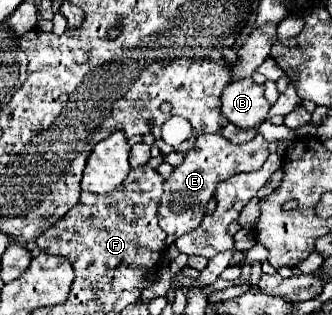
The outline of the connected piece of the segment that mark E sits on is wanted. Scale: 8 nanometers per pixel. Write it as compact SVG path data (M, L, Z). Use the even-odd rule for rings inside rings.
M203 134L195 140L195 144L185 152L185 160L173 168L173 174L163 182L163 196L159 198L159 226L165 234L183 236L193 232L201 220L205 218L207 202L213 198L219 182L231 178L239 172L259 170L267 160L267 142L261 134L257 134L251 142L235 146L219 134Z

